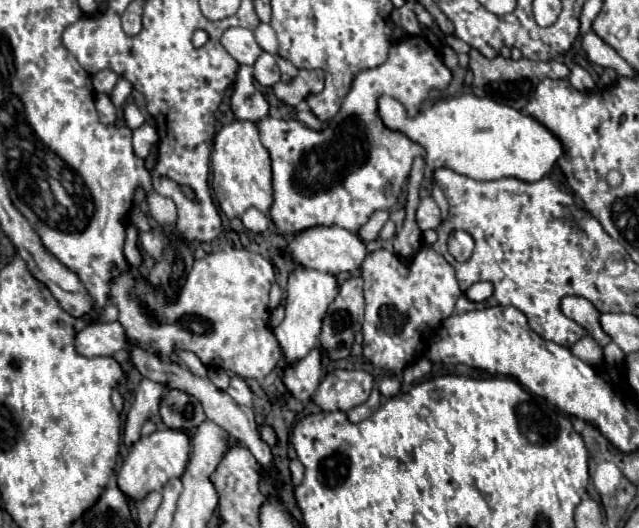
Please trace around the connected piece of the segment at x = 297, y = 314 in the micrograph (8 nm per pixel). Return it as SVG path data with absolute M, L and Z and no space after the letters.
M295 261L295 268L289 275L287 281L287 299L285 299L285 319L283 323L273 329L285 359L297 361L301 357L305 357L313 347L319 345L319 335L321 335L321 325L323 325L323 317L327 313L327 307L333 303L333 299L339 293L339 281L337 277L330 273L315 271L317 269L307 269L307 267L299 267Z

